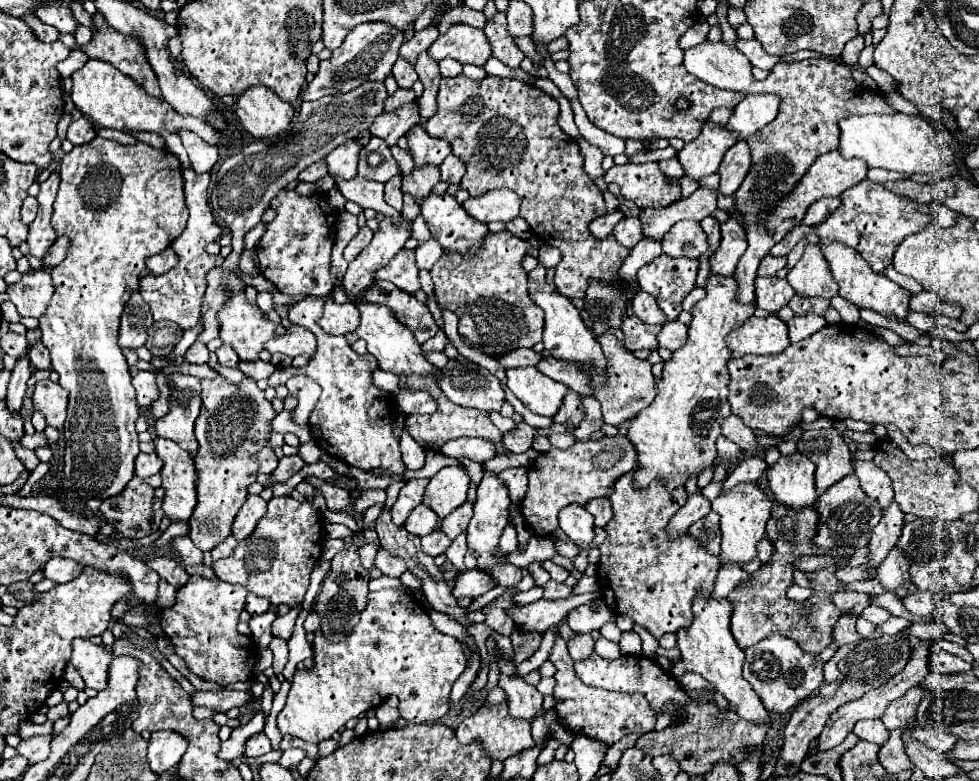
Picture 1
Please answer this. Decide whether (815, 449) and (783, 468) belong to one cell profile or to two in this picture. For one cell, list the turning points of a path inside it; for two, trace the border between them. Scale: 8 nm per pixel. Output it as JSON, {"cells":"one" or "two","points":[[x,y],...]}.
{"cells":"two","points":[[797,451],[807,456],[807,458],[810,458],[811,462],[815,464],[815,486],[819,494]]}

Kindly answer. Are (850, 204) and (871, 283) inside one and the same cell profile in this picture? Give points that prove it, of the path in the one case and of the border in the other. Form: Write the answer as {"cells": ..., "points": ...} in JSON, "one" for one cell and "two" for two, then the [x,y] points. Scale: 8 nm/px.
{"cells":"two","points":[[820,243],[830,241],[842,242],[849,248],[859,252],[875,272],[883,273]]}

